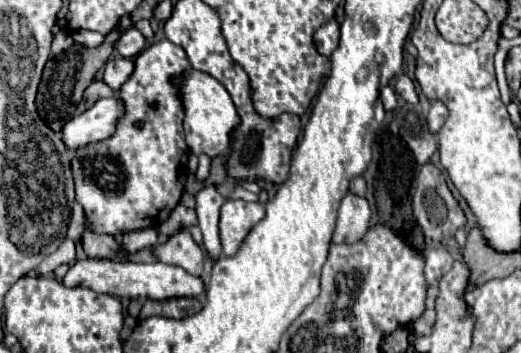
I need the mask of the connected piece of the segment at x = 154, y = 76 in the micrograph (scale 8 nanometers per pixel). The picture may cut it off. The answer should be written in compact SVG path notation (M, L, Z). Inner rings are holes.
M168 39L158 41L134 59L134 73L118 91L118 101L124 107L124 117L116 125L116 133L110 139L80 147L72 161L72 175L76 183L76 201L82 205L88 225L96 233L128 233L136 229L156 227L164 223L170 211L178 205L184 183L186 183L186 163L188 163L188 145L184 139L184 105L180 99L180 87L174 83L176 77L190 71L186 51Z

